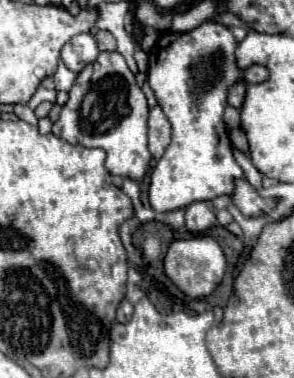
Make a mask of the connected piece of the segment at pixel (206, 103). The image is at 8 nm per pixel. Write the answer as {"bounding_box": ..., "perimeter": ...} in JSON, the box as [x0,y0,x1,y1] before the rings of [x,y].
{"bounding_box":[149,22,267,212],"perimeter":[[[203,22],[185,34],[163,34],[149,52],[149,84],[173,126],[173,138],[165,154],[151,172],[149,202],[157,212],[187,208],[199,200],[213,200],[233,192],[233,180],[243,178],[243,170],[233,158],[229,132],[223,124],[227,90],[239,80],[257,84],[267,80],[263,66],[241,72],[235,64],[237,42],[219,22]]]}

